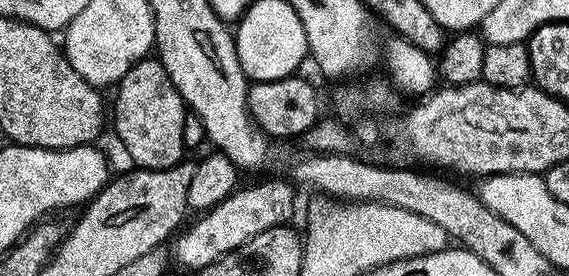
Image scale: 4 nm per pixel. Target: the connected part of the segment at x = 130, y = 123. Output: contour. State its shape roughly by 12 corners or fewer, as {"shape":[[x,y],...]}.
{"shape":[[157,58],[117,84],[114,133],[138,169],[180,163],[186,102]]}

